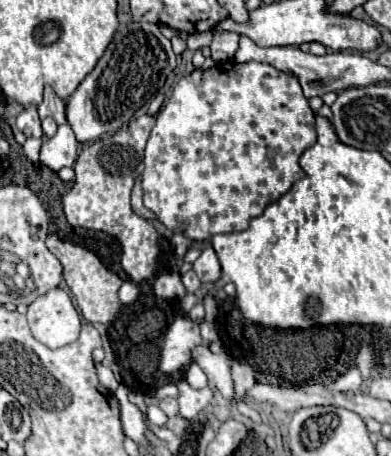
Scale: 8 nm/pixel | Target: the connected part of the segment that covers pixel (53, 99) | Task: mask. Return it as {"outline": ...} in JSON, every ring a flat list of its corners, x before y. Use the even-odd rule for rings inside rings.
{"outline":[[51,87,45,89,45,97,39,105,39,117,45,119,45,117,53,117,57,121,57,125,65,123,65,107,67,107,67,101,61,99]]}

